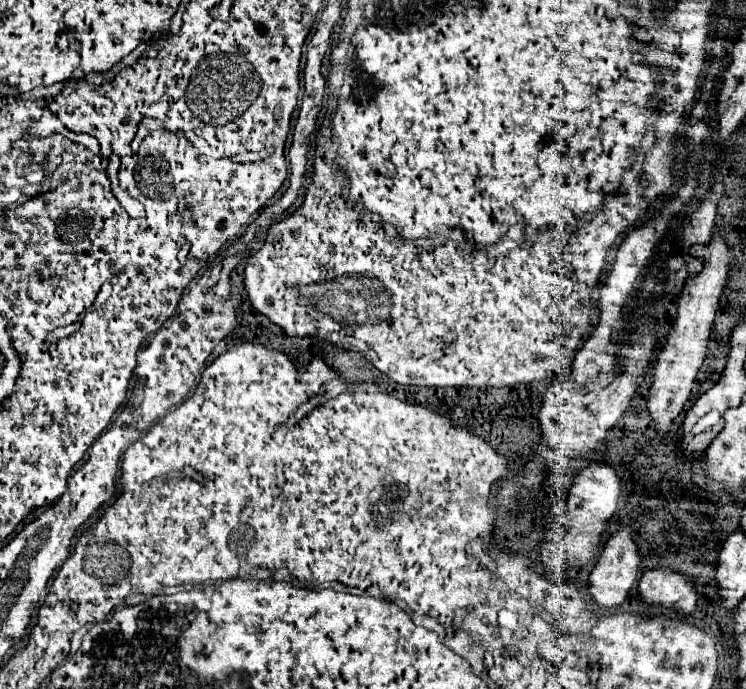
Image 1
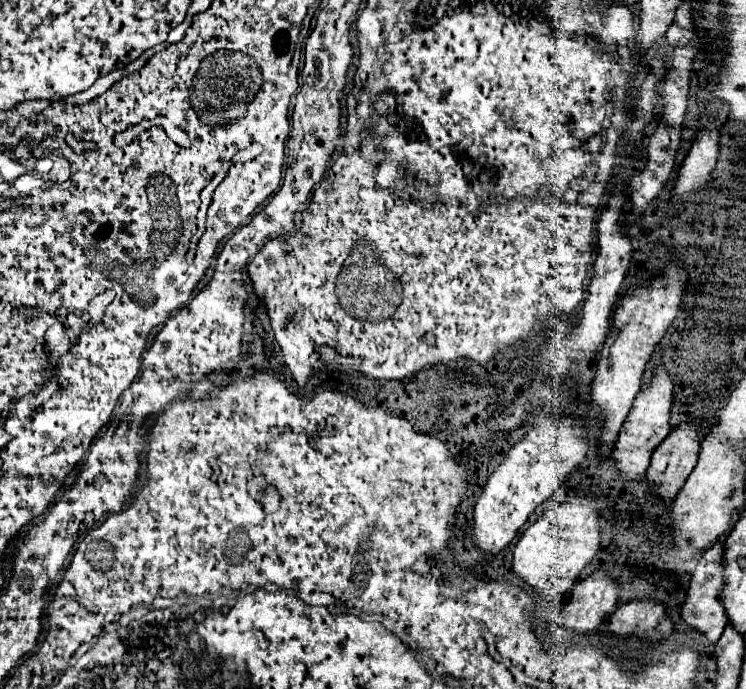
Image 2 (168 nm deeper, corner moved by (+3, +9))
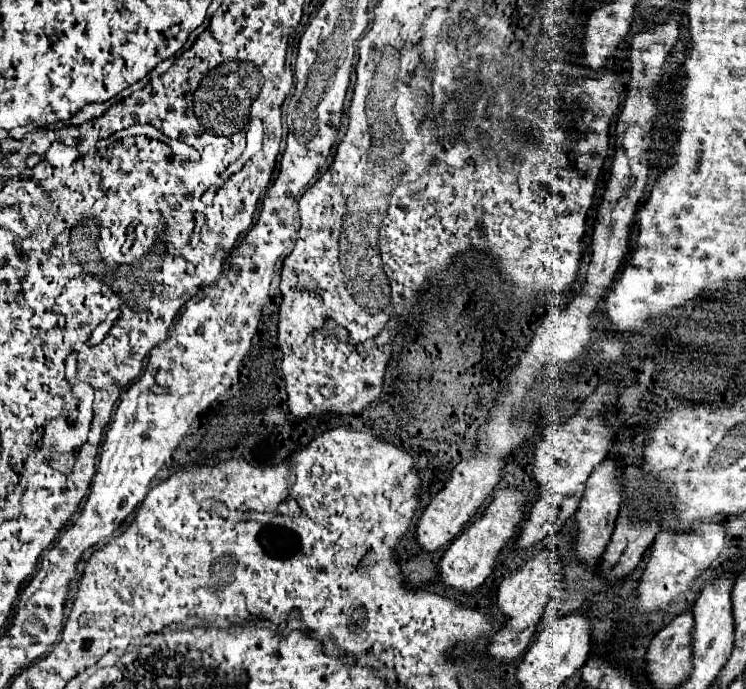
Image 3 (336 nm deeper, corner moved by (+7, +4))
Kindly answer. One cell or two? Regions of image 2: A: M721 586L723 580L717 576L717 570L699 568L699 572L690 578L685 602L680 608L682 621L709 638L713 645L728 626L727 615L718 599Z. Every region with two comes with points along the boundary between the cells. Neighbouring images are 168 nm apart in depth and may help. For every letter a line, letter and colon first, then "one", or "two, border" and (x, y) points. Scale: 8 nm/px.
A: one

